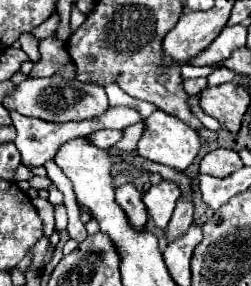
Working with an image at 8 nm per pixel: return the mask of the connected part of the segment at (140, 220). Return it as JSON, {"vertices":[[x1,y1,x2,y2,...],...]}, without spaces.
{"vertices":[[124,184,124,186,116,188,116,202,124,210,132,228,136,228,136,230,146,228,146,222,148,222,146,206,140,198,140,192,134,188,134,184]]}

